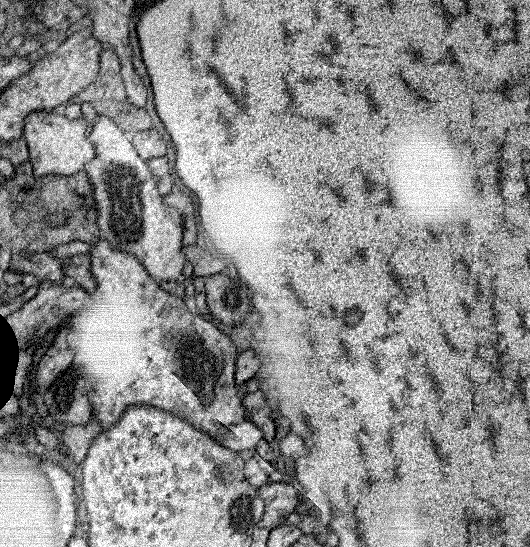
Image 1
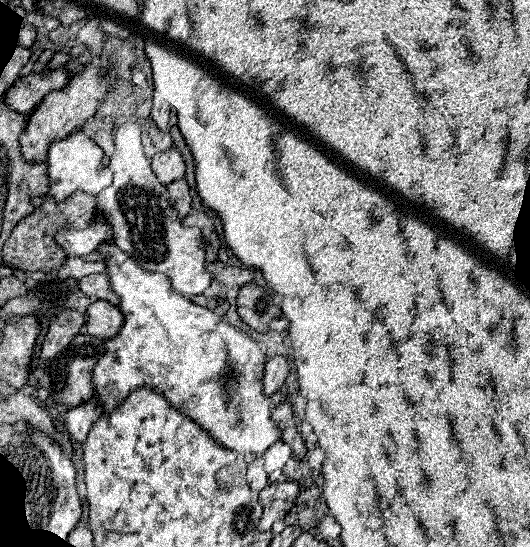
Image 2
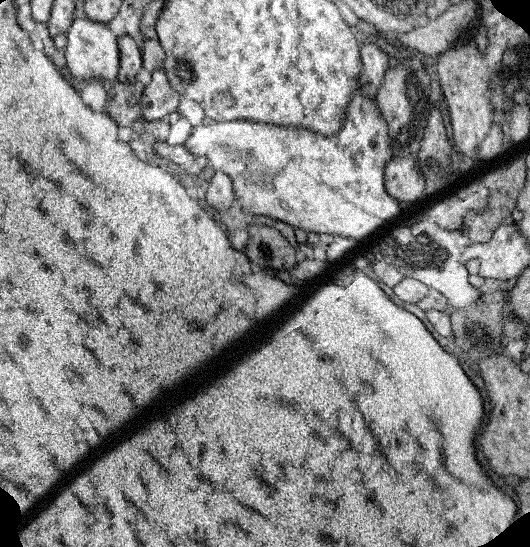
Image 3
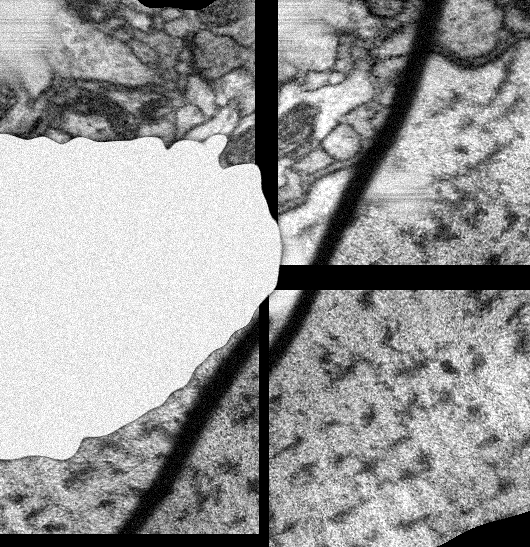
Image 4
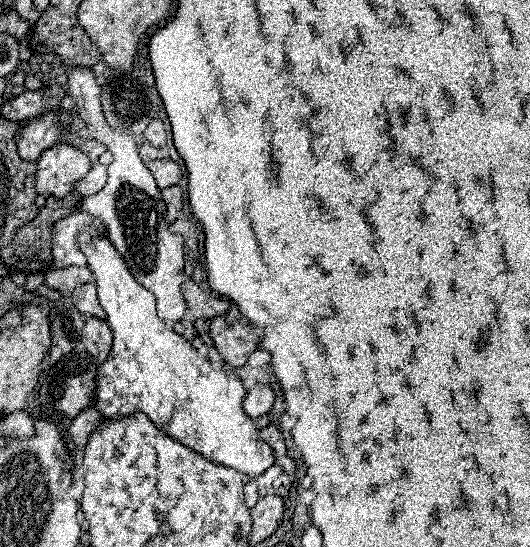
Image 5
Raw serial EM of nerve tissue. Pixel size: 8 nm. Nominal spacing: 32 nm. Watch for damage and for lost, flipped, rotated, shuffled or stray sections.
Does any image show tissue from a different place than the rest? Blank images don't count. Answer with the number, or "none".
none

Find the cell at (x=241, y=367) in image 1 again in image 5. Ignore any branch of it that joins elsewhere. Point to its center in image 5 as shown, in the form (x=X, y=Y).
(x=258, y=403)

